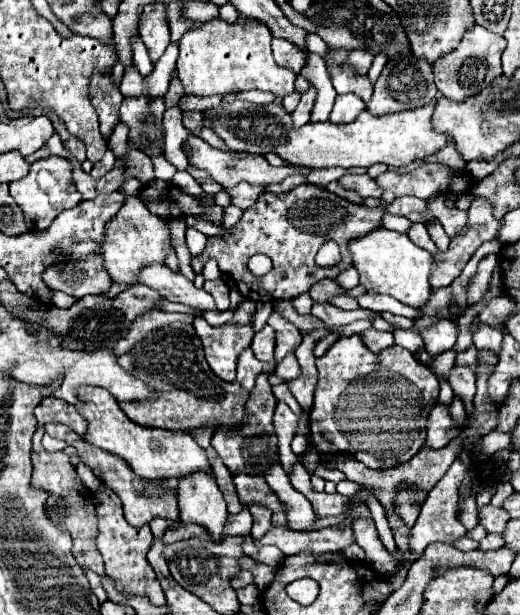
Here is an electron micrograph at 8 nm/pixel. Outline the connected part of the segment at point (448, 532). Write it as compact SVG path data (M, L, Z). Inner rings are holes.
M458 459L453 462L445 475L438 481L432 491L429 492L426 501L421 507L420 517L416 521L416 525L412 527L410 531L410 543L408 543L408 549L410 553L418 559L424 549L434 543L434 541L440 541L440 543L454 543L458 541L460 537L466 535L466 529L462 527L462 523L456 519L457 506L458 506L458 489L466 477L467 468L463 466Z

